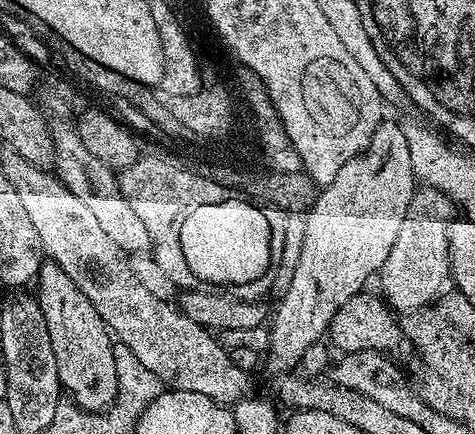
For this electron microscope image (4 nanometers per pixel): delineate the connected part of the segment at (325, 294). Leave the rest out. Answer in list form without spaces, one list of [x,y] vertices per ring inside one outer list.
[[[384,122],[377,126],[377,130],[373,130],[373,138],[369,138],[366,150],[345,162],[345,166],[337,170],[337,178],[326,184],[316,195],[314,204],[306,213],[304,246],[301,247],[301,258],[298,259],[293,282],[285,295],[278,297],[279,309],[276,312],[274,309],[269,324],[269,357],[271,356],[271,364],[279,374],[294,369],[305,350],[328,335],[333,314],[337,314],[337,310],[341,310],[349,298],[364,291],[370,285],[367,283],[370,280],[372,283],[373,277],[383,271],[385,258],[389,258],[389,250],[393,250],[393,241],[401,231],[401,222],[405,222],[405,214],[416,191],[417,177],[413,162],[409,159],[409,144],[403,129],[398,123]]]

